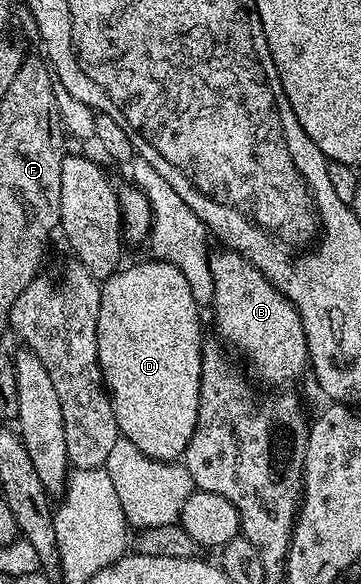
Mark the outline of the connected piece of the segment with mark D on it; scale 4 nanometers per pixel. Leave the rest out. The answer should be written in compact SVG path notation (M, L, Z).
M150 262L124 266L102 284L101 309L97 317L97 357L120 436L133 441L141 453L170 463L182 460L197 425L205 334L199 324L201 304L193 297L181 269L168 263Z

